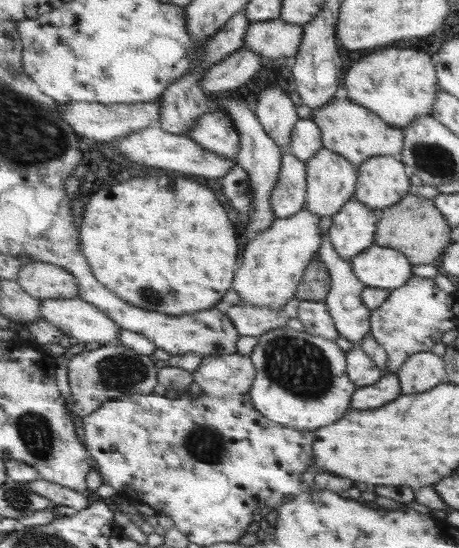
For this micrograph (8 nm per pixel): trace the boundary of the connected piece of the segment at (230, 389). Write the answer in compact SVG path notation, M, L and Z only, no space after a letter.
M205 356L201 368L193 374L199 388L211 398L249 394L257 380L257 368L251 356Z

